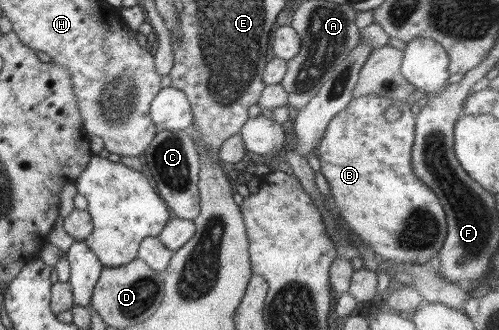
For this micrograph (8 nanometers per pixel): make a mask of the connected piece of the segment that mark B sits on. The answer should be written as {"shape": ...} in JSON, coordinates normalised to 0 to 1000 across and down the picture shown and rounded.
{"shape":[[[737,285],[705,294],[689,333],[673,342],[661,364],[637,442],[641,464],[641,524],[653,536],[671,627],[701,694],[713,706],[733,745],[741,745],[770,788],[786,797],[854,800],[880,773],[896,715],[892,639],[874,588],[826,518],[826,448],[832,424],[834,364],[826,345],[824,312],[806,303],[792,318],[804,336],[798,367],[778,367],[770,355],[774,330],[790,303]]]}

